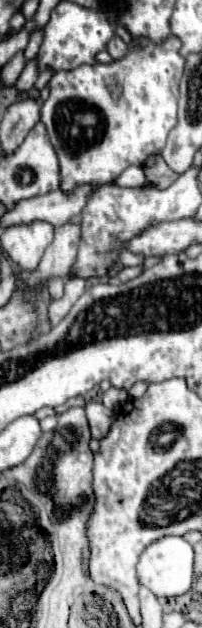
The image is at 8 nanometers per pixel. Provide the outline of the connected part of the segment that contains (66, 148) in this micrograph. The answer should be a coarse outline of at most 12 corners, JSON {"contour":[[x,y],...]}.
{"contour":[[173,35],[51,77],[41,123],[63,193],[163,151]]}

